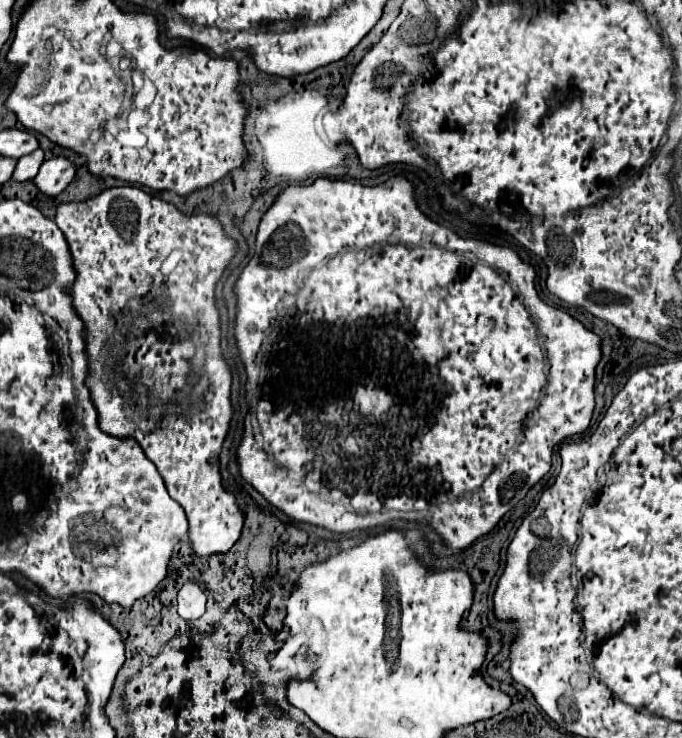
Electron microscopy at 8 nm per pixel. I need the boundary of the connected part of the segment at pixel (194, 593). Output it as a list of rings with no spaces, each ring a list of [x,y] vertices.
[[[193,582],[179,588],[177,604],[179,604],[179,616],[185,620],[197,620],[205,614],[205,594]]]

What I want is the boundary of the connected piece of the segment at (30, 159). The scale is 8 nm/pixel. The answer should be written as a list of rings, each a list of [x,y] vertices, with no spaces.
[[[37,148],[35,152],[19,158],[15,174],[13,174],[13,180],[19,180],[19,182],[33,180],[33,176],[37,176],[37,172],[39,172],[39,168],[43,164],[43,158],[45,158],[45,154],[43,154],[41,148]]]

